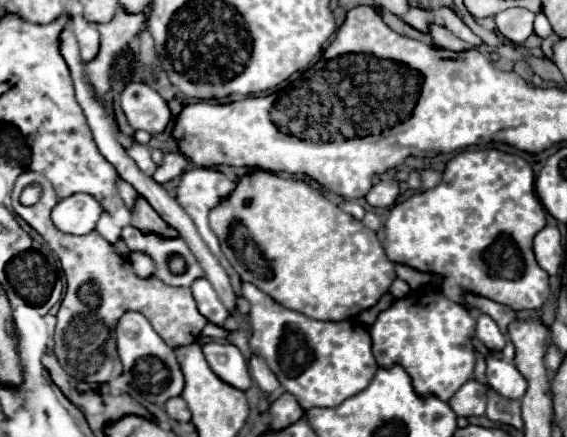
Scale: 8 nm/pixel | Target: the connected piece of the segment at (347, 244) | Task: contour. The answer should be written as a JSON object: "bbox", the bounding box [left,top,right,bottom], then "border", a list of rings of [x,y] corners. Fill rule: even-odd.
{"bbox":[210,169,396,321],"border":[[[256,169],[254,173],[250,175],[242,175],[238,177],[236,181],[236,187],[234,191],[224,199],[220,201],[216,207],[212,207],[210,211],[210,227],[214,231],[214,235],[218,237],[220,241],[220,247],[222,247],[222,253],[226,255],[226,259],[230,261],[230,265],[234,267],[234,271],[240,275],[242,281],[248,281],[252,285],[256,285],[260,291],[264,291],[266,295],[270,295],[272,299],[276,299],[280,305],[288,307],[288,309],[294,309],[294,311],[300,311],[308,317],[314,317],[314,319],[322,319],[322,321],[344,321],[344,319],[352,319],[356,317],[360,311],[364,309],[370,309],[372,305],[376,305],[376,301],[390,289],[392,281],[396,279],[396,271],[394,271],[394,263],[388,261],[388,257],[384,255],[384,249],[376,237],[374,231],[370,231],[368,227],[364,227],[358,219],[354,219],[352,215],[344,213],[338,205],[334,205],[332,201],[328,201],[322,193],[318,193],[314,187],[310,187],[308,183],[300,181],[300,179],[288,179],[288,177],[280,177],[276,173],[270,173],[270,171],[262,171],[262,169]],[[236,223],[242,225],[242,247],[240,243],[236,243]],[[362,231],[362,245],[354,243],[354,237]]]}

